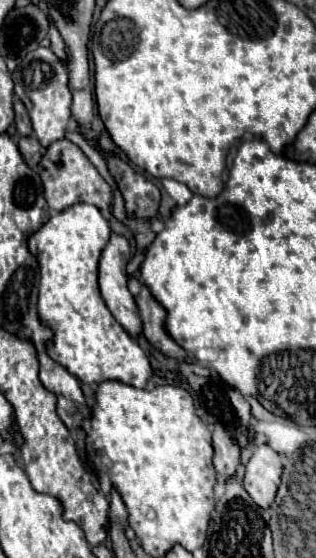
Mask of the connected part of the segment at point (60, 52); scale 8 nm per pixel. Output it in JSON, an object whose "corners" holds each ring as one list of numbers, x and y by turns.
{"corners":[[51,26,51,30,49,30,49,38,51,38,51,50,53,50,53,54,57,54,57,58,65,60,65,58,67,58,65,42,63,42,63,38,61,38,61,34,57,32,55,26]]}

